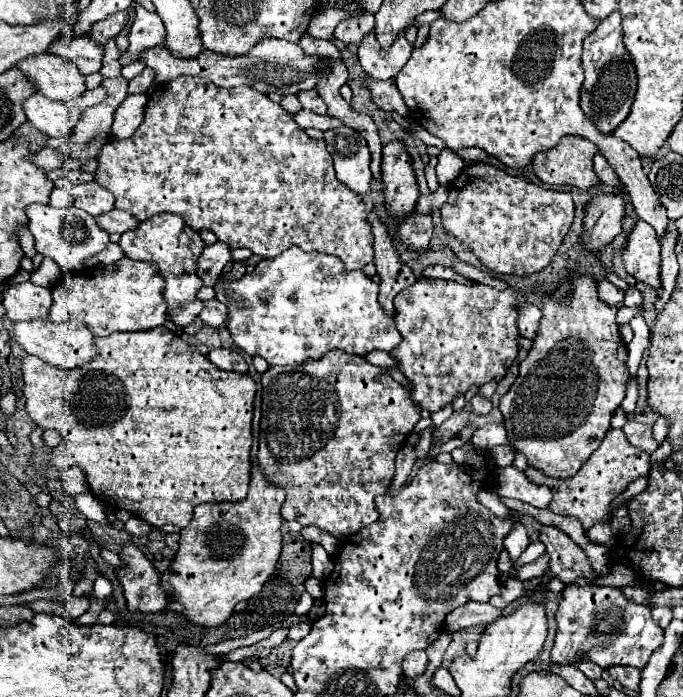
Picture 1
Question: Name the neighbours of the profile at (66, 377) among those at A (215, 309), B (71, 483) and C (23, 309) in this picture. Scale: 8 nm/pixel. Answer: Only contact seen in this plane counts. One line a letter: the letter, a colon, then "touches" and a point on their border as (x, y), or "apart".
A: apart
B: touches (83, 474)
C: apart

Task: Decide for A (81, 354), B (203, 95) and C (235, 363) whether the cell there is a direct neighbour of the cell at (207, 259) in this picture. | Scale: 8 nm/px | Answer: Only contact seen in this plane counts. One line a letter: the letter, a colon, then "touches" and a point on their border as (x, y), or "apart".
A: apart
B: touches (225, 243)
C: apart

